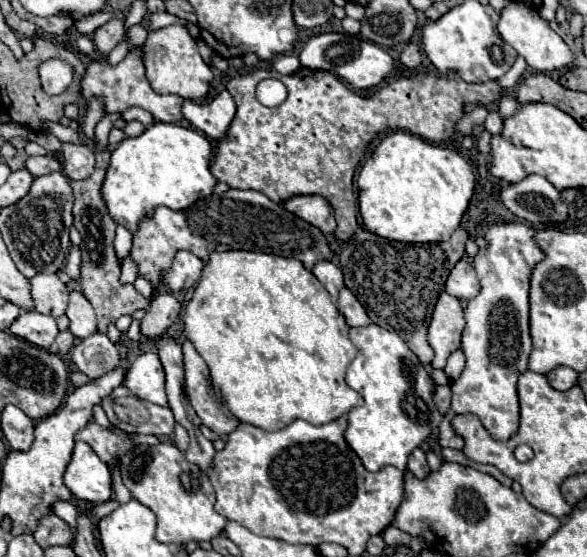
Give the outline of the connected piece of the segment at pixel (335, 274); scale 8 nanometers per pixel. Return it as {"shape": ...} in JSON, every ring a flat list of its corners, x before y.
{"shape":[[318,261,318,265,314,265,312,273,316,275,316,279,328,289,332,301,338,301,338,291,342,289,344,281,342,281,342,271,330,263,330,261]]}

